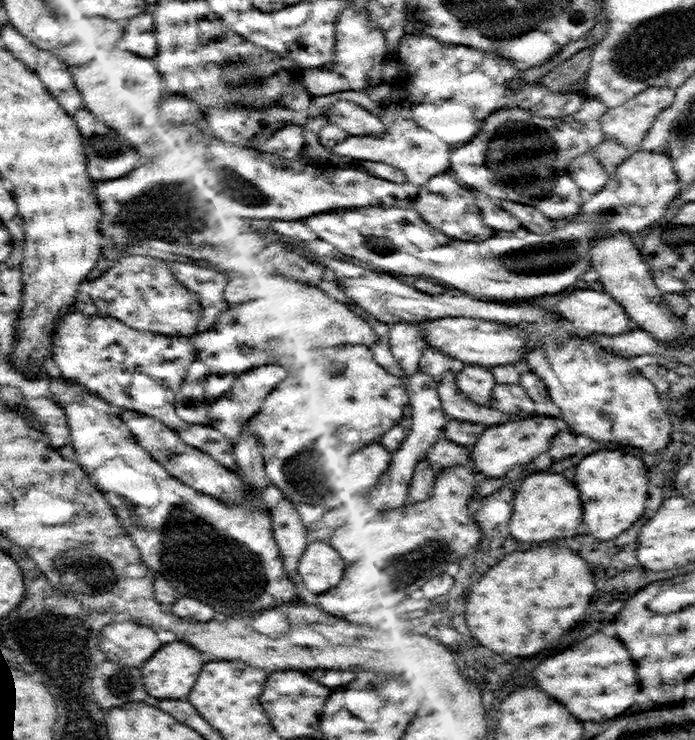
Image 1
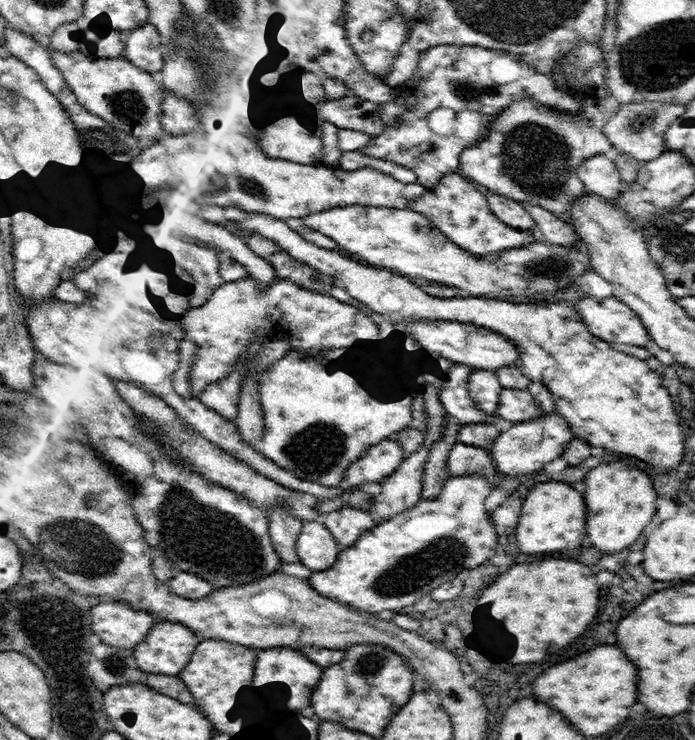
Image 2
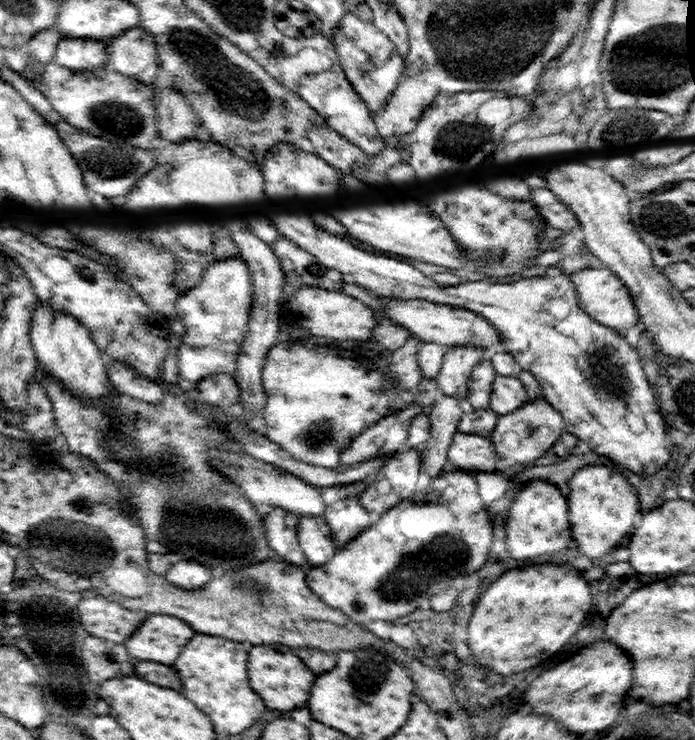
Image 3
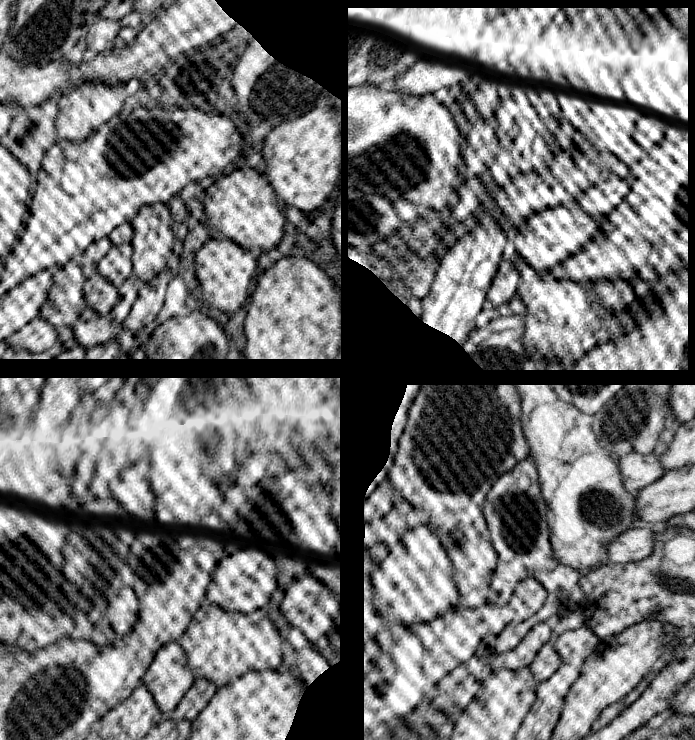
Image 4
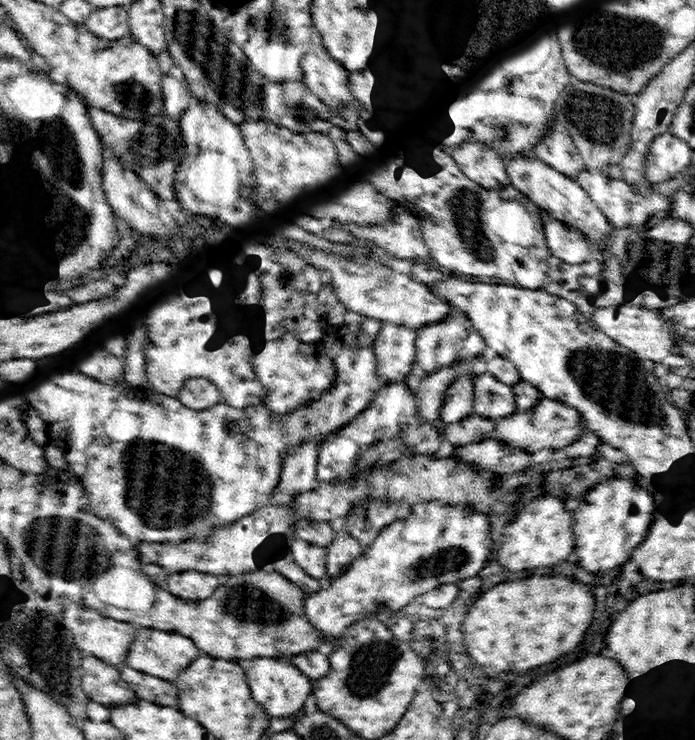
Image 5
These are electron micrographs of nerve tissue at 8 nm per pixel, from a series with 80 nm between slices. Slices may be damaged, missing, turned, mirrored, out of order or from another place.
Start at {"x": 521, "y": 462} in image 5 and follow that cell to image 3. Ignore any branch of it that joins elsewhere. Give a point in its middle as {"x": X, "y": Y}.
{"x": 470, "y": 453}

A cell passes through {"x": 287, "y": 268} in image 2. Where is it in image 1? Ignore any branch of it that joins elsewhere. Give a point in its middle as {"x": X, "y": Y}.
{"x": 295, "y": 267}

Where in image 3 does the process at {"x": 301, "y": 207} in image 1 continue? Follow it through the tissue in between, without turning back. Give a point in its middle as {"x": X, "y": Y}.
{"x": 201, "y": 193}

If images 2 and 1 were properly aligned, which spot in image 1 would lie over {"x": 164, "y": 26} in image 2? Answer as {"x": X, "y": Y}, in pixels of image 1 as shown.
{"x": 158, "y": 9}

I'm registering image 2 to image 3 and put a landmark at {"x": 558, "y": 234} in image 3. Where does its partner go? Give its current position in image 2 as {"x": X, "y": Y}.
{"x": 567, "y": 259}

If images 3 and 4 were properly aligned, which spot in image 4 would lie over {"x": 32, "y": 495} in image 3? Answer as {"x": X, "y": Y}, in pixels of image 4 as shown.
{"x": 656, "y": 343}

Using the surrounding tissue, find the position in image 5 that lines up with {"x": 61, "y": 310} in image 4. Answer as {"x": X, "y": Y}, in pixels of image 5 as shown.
{"x": 434, "y": 358}

